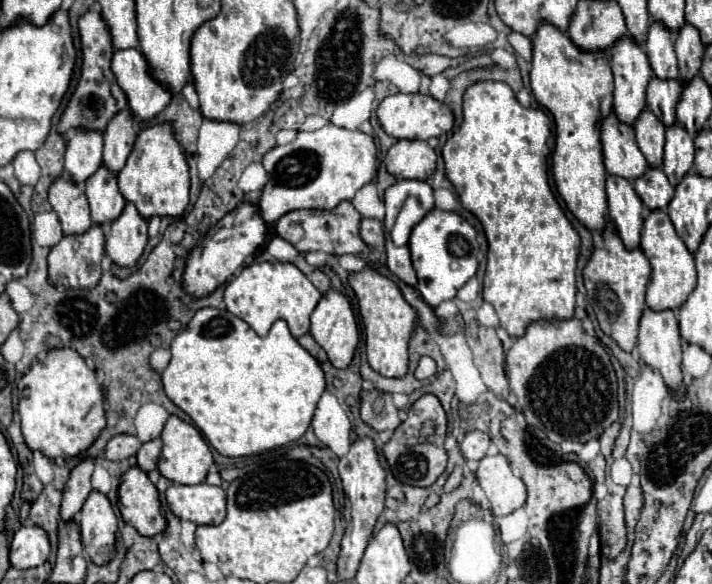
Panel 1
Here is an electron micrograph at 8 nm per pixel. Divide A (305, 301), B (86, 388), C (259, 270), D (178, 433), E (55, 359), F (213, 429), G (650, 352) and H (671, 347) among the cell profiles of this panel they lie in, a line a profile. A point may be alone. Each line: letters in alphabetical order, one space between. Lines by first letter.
A C
B E
D
F
G H

